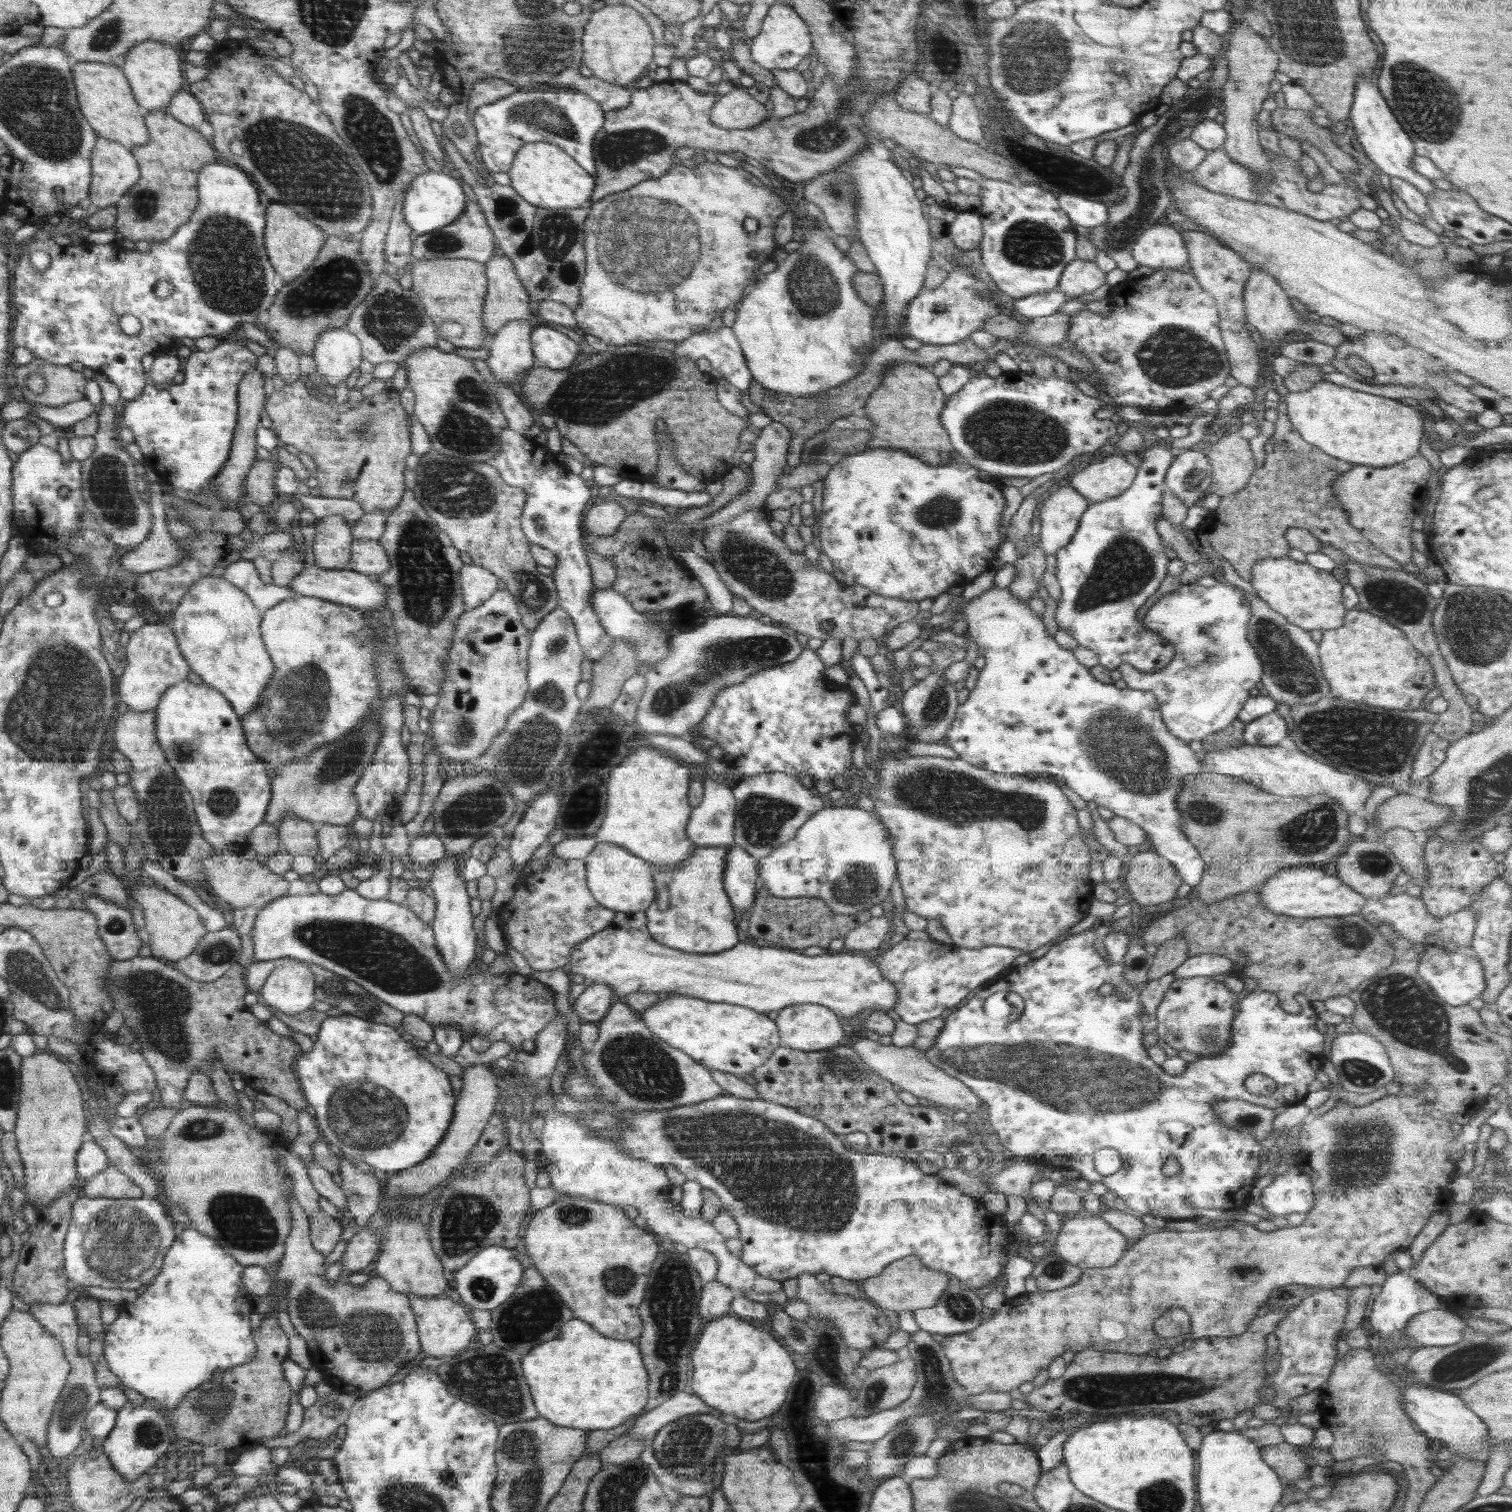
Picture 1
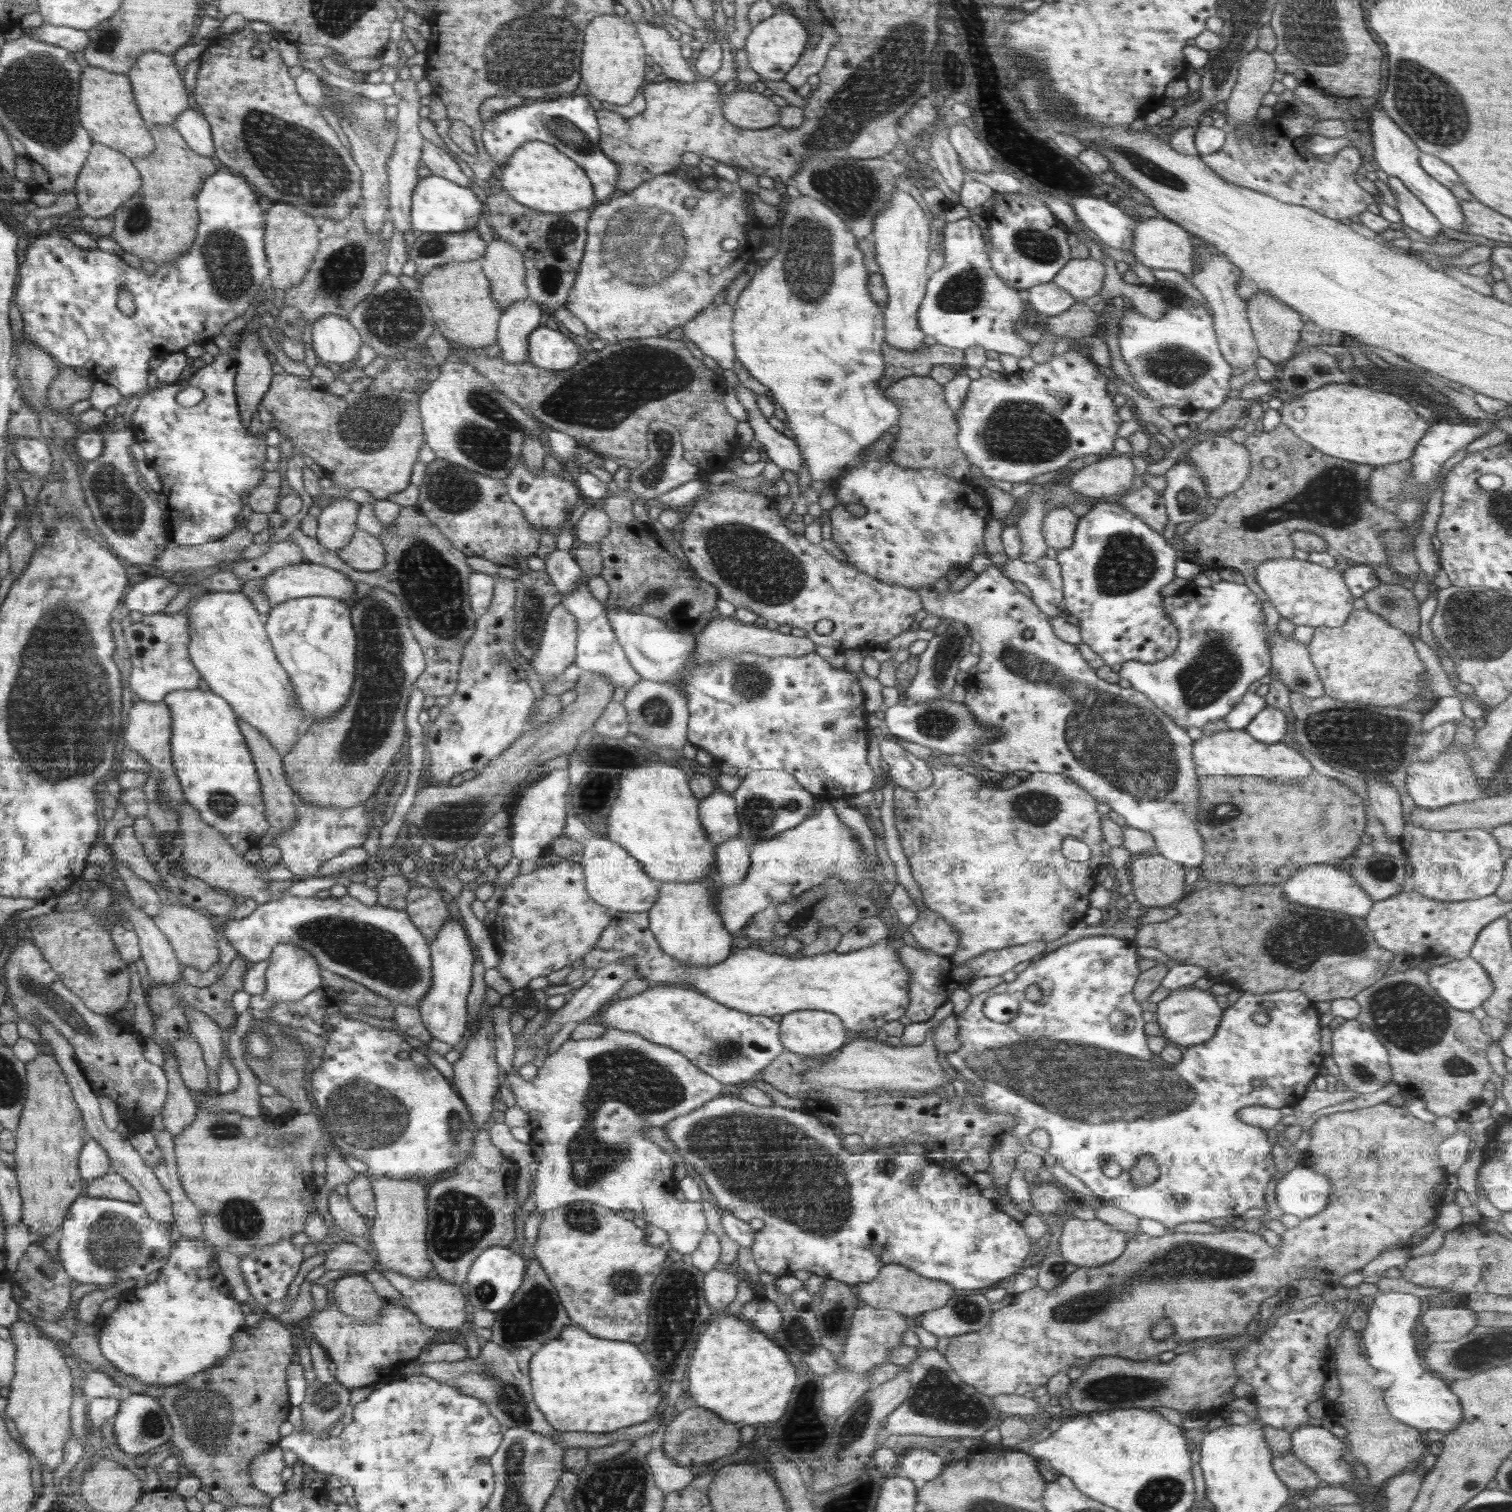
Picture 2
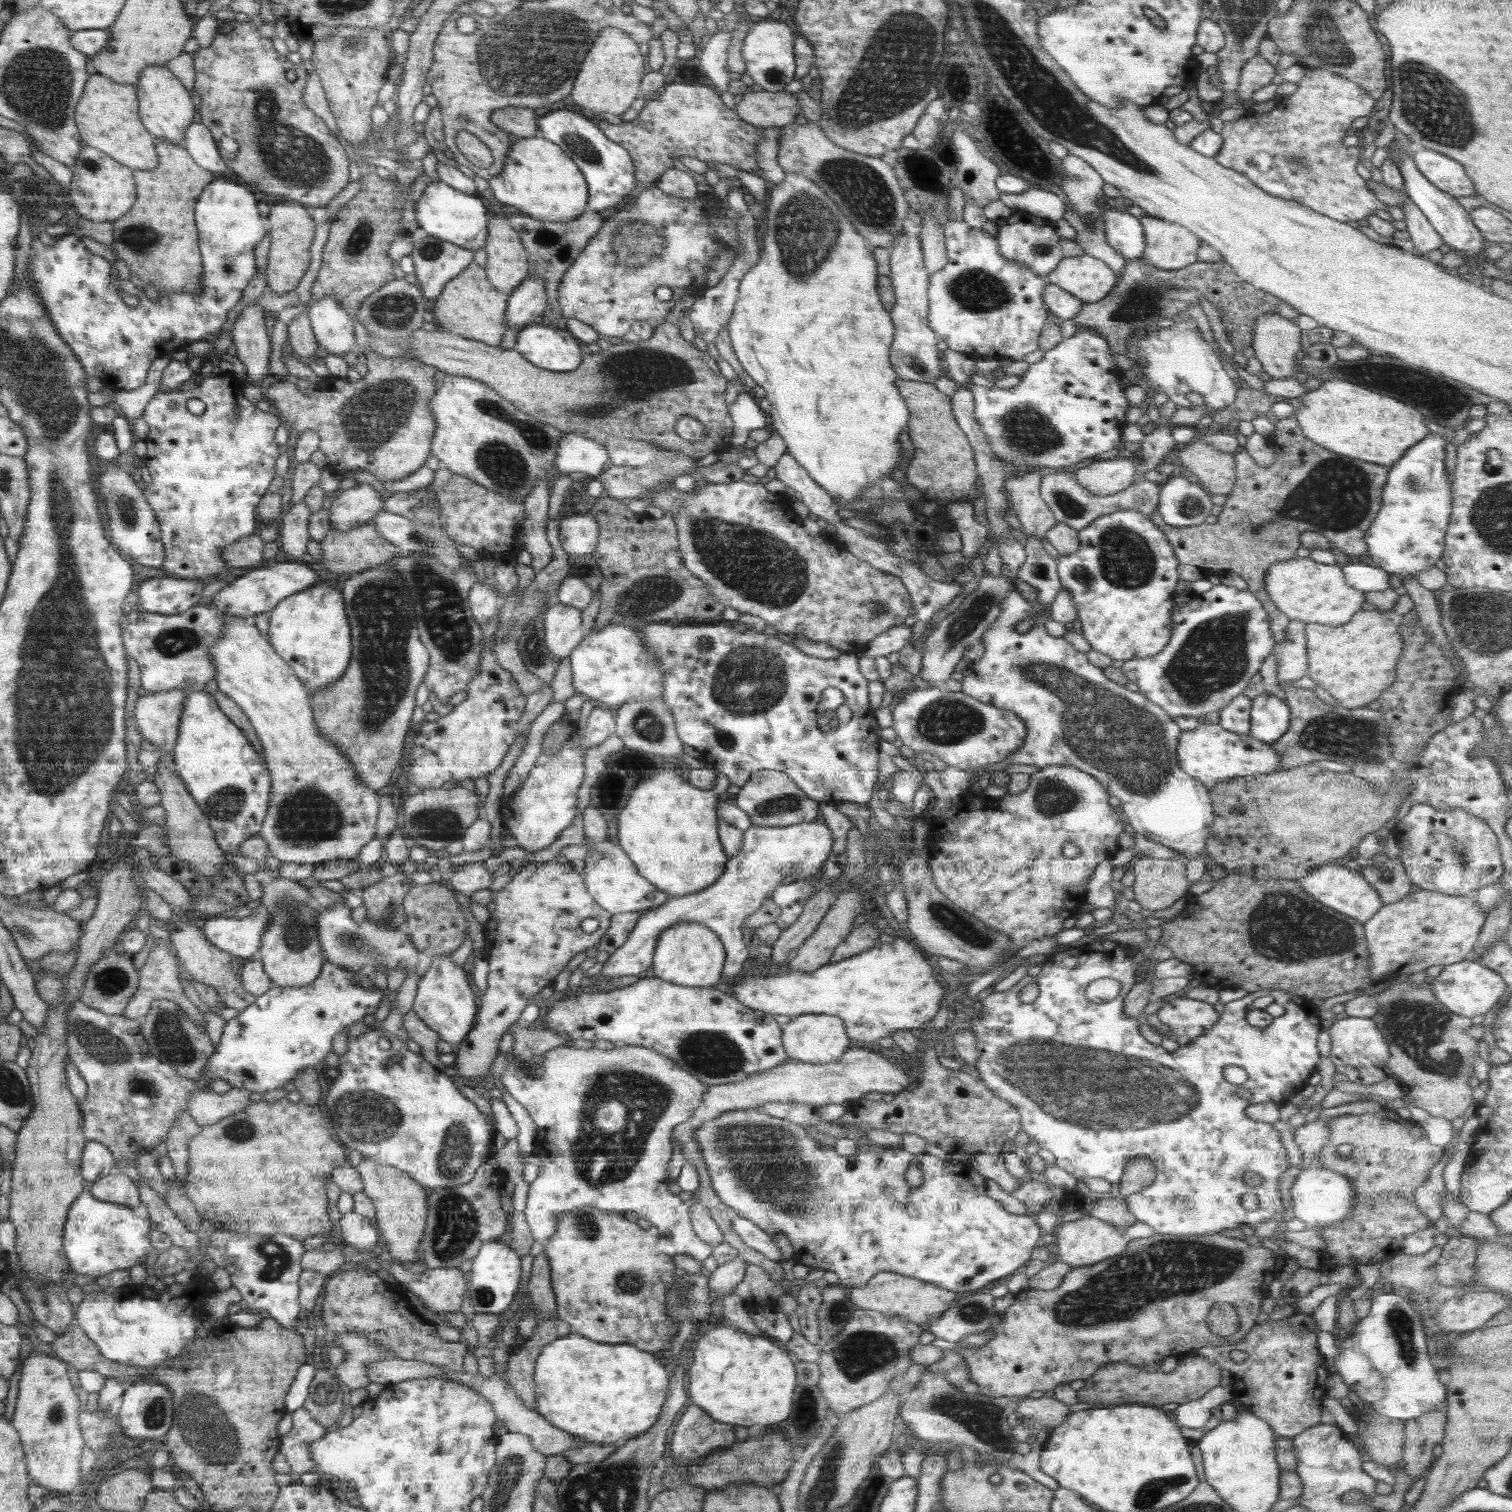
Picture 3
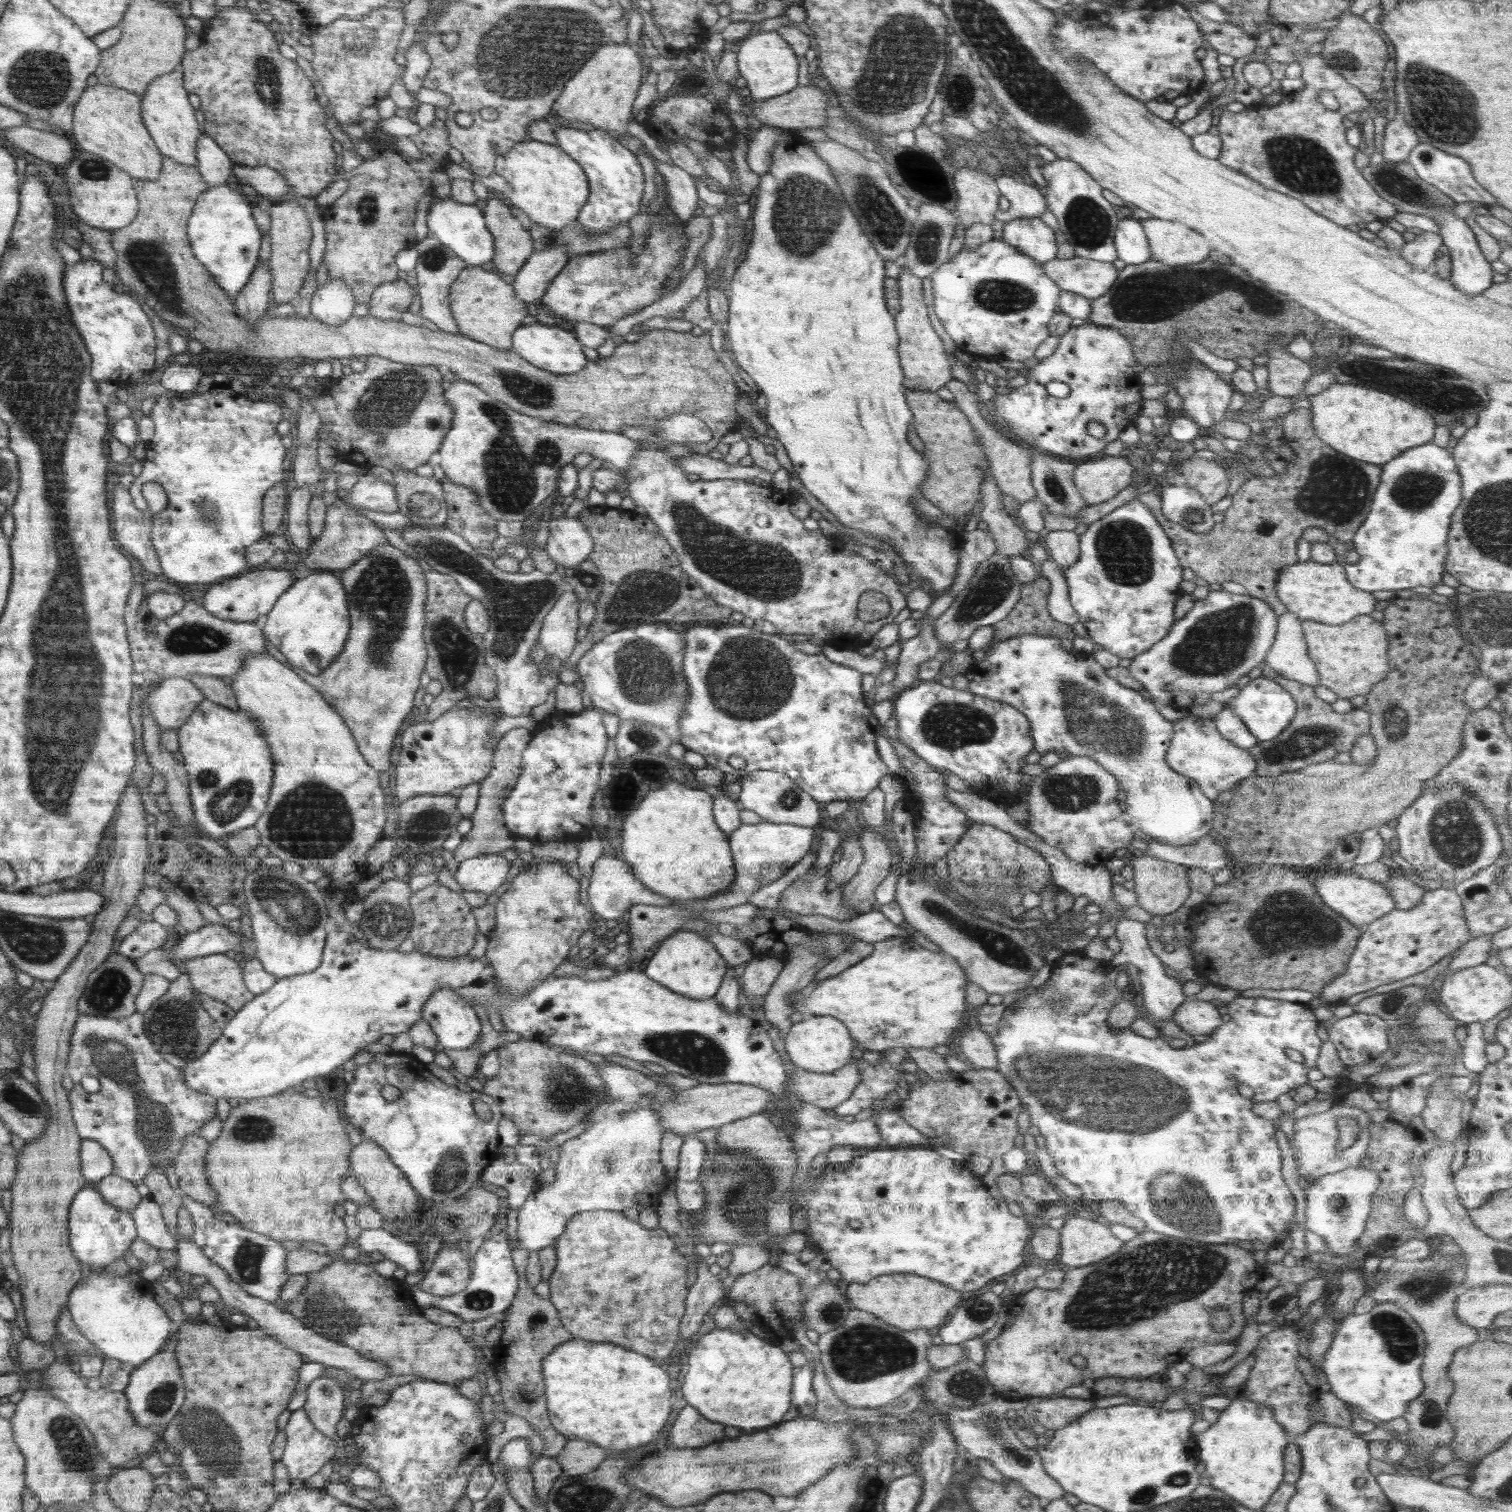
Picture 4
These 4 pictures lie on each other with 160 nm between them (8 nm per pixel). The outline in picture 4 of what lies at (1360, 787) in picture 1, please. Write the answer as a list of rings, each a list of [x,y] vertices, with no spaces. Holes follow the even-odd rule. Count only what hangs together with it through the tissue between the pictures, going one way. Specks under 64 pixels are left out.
[[[1190,715],[1172,722],[1172,726],[1174,735],[1166,753],[1166,764],[1174,772],[1192,778],[1208,798],[1214,800],[1222,792],[1255,775],[1256,760],[1252,754],[1223,738],[1213,719]]]

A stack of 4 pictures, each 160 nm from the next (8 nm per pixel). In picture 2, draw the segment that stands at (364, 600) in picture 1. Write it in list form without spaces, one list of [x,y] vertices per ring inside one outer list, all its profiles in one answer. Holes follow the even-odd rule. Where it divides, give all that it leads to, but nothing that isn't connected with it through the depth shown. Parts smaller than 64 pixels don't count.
[[[300,563],[273,570],[268,576],[264,576],[262,590],[270,602],[270,607],[290,601],[295,598],[308,596],[329,596],[330,598],[345,599],[354,594],[355,581],[348,575],[334,570],[332,567],[318,563]]]

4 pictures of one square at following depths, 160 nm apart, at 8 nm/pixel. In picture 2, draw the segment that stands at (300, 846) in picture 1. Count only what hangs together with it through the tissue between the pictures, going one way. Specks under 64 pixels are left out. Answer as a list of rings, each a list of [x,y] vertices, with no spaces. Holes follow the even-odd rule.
[[[238,719],[239,729],[242,731],[247,746],[254,758],[255,767],[262,783],[264,803],[266,803],[266,817],[271,823],[272,830],[287,830],[295,824],[297,814],[295,811],[295,794],[286,781],[284,773],[283,757],[278,754],[270,742],[256,729],[248,725],[248,722]]]

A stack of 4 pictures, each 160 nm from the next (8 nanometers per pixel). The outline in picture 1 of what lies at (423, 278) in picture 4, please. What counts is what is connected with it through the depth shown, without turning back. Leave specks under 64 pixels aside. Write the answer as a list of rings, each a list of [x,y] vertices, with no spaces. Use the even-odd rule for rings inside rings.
[[[468,201],[467,208],[456,222],[443,229],[432,230],[431,233],[419,235],[413,241],[410,252],[413,260],[454,260],[469,259],[480,263],[488,263],[497,252],[493,232],[488,226],[486,216],[482,216],[480,206],[474,201]]]

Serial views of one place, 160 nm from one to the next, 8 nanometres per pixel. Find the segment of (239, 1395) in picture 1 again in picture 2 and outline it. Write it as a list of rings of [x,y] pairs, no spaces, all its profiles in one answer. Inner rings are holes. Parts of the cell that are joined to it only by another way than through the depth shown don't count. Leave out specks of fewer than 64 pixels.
[[[75,1306],[74,1324],[76,1332],[67,1341],[67,1346],[72,1357],[84,1365],[87,1370],[100,1367],[103,1373],[110,1375],[113,1381],[124,1387],[126,1393],[147,1394],[153,1396],[167,1411],[168,1418],[172,1419],[172,1426],[175,1427],[171,1446],[182,1450],[183,1473],[194,1475],[201,1482],[201,1489],[212,1496],[212,1501],[222,1503],[224,1508],[231,1509],[240,1505],[269,1506],[271,1496],[265,1492],[256,1490],[252,1486],[252,1479],[249,1477],[248,1469],[252,1460],[262,1452],[274,1448],[280,1440],[278,1428],[282,1422],[289,1417],[290,1402],[288,1402],[288,1385],[286,1382],[287,1368],[294,1358],[292,1348],[292,1332],[290,1328],[284,1328],[276,1319],[266,1317],[258,1324],[244,1328],[233,1336],[233,1350],[222,1362],[210,1366],[192,1378],[187,1378],[181,1384],[174,1386],[158,1386],[144,1384],[135,1376],[123,1374],[101,1353],[96,1325],[84,1325],[78,1317],[78,1307]]]

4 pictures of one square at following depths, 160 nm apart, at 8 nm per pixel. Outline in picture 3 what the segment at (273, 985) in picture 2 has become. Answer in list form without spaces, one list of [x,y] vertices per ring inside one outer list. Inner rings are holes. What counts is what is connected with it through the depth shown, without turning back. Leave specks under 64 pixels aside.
[[[275,874],[273,879],[270,883],[261,883],[264,893],[260,898],[262,904],[259,908],[271,914],[271,922],[262,936],[257,957],[262,960],[264,970],[275,987],[310,985],[319,977],[320,968],[325,964],[320,952],[322,944],[318,942],[318,935],[315,933],[318,912],[306,904],[306,899],[310,898],[310,882],[282,878]]]

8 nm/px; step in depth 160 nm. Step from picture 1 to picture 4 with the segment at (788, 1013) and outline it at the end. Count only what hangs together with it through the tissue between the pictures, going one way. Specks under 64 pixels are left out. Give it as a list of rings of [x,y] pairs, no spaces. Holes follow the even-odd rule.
[[[808,1016],[794,1023],[785,1034],[786,1052],[797,1067],[817,1073],[831,1073],[842,1068],[850,1059],[857,1044],[846,1025],[831,1016]]]

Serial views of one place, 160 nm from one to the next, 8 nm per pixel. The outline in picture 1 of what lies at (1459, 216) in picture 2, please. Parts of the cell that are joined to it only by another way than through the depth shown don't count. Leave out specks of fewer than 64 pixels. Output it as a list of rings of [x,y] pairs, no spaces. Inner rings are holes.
[[[1368,77],[1359,78],[1354,89],[1349,115],[1360,146],[1362,146],[1368,158],[1377,166],[1378,172],[1407,180],[1425,196],[1438,189],[1429,178],[1418,174],[1411,167],[1412,159],[1416,156],[1414,143],[1408,134],[1402,130],[1399,122],[1394,118],[1394,114],[1390,112],[1388,103],[1380,92],[1379,86],[1374,84],[1372,79]]]

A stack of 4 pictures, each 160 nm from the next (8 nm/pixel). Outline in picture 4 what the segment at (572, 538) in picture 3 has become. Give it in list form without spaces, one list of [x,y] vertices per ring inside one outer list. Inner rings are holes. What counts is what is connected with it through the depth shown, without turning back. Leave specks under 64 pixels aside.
[[[576,517],[550,519],[548,528],[550,535],[545,549],[558,565],[570,568],[588,559],[594,541]]]

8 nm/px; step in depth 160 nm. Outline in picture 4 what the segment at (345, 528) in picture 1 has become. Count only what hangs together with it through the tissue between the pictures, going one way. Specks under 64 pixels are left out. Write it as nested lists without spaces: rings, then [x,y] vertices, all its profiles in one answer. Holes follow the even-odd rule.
[[[369,472],[360,476],[345,498],[343,502],[358,512],[374,510],[389,513],[400,508],[396,501],[394,485],[376,478]]]

